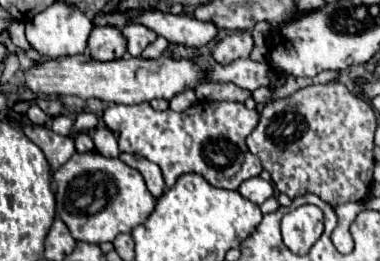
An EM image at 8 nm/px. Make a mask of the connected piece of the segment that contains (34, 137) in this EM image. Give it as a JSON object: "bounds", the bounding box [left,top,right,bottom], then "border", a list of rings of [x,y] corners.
{"bounds":[24,125,74,173],"border":[[[24,125],[24,133],[26,137],[36,143],[44,157],[50,163],[50,171],[54,173],[56,169],[60,169],[72,155],[74,155],[74,139],[72,137],[62,137],[56,135],[52,129],[48,127],[38,127],[38,125]]]}

